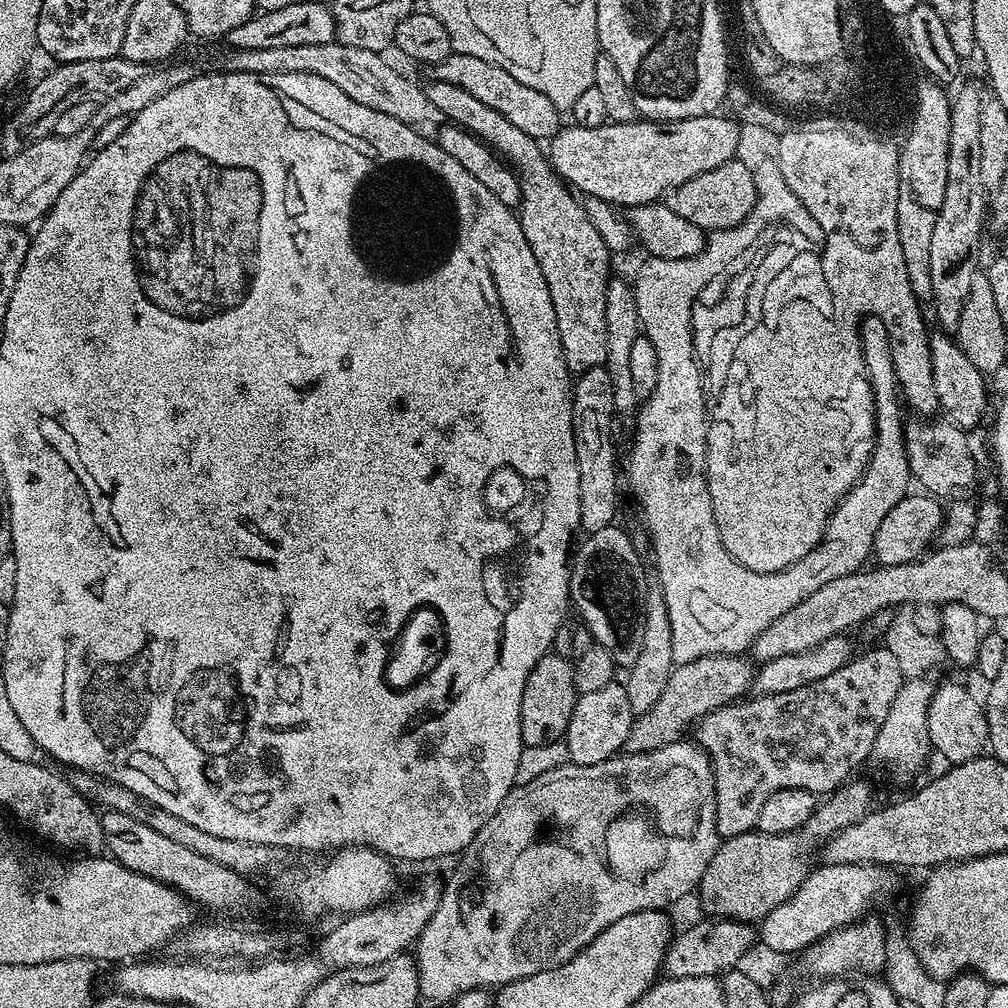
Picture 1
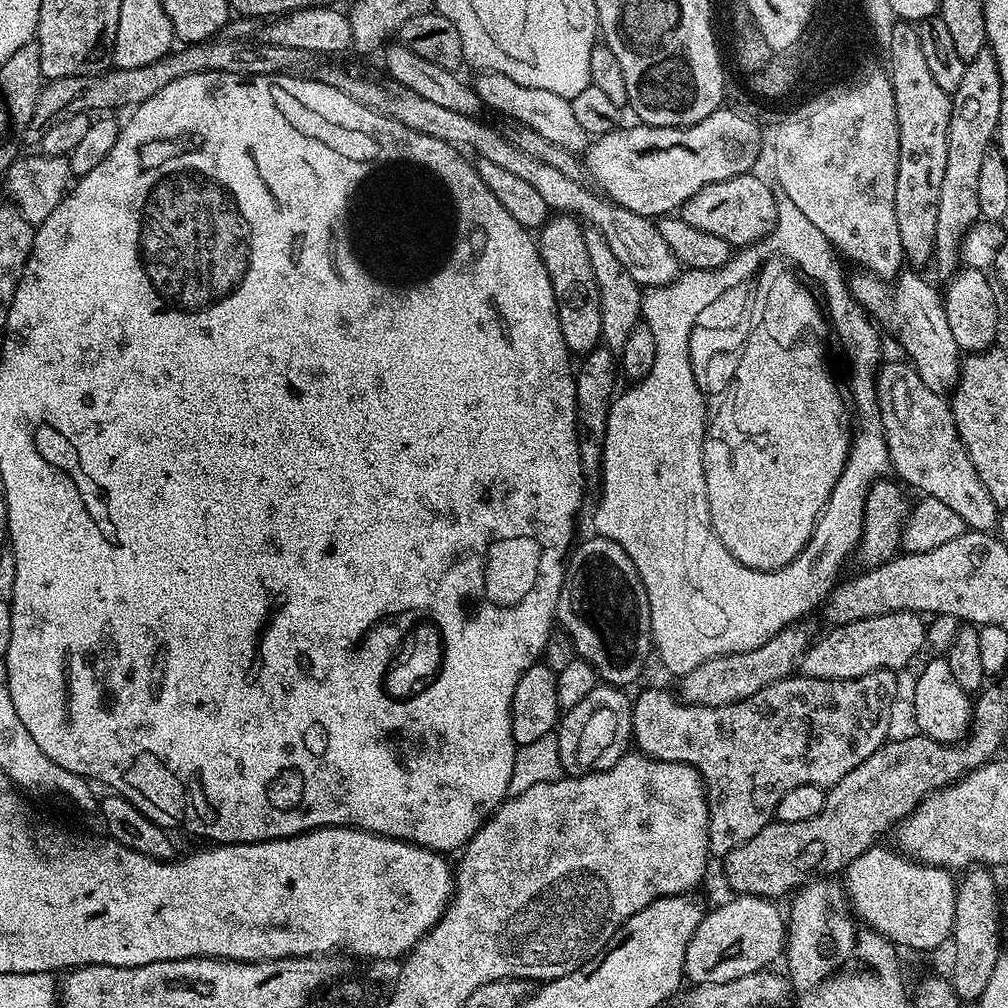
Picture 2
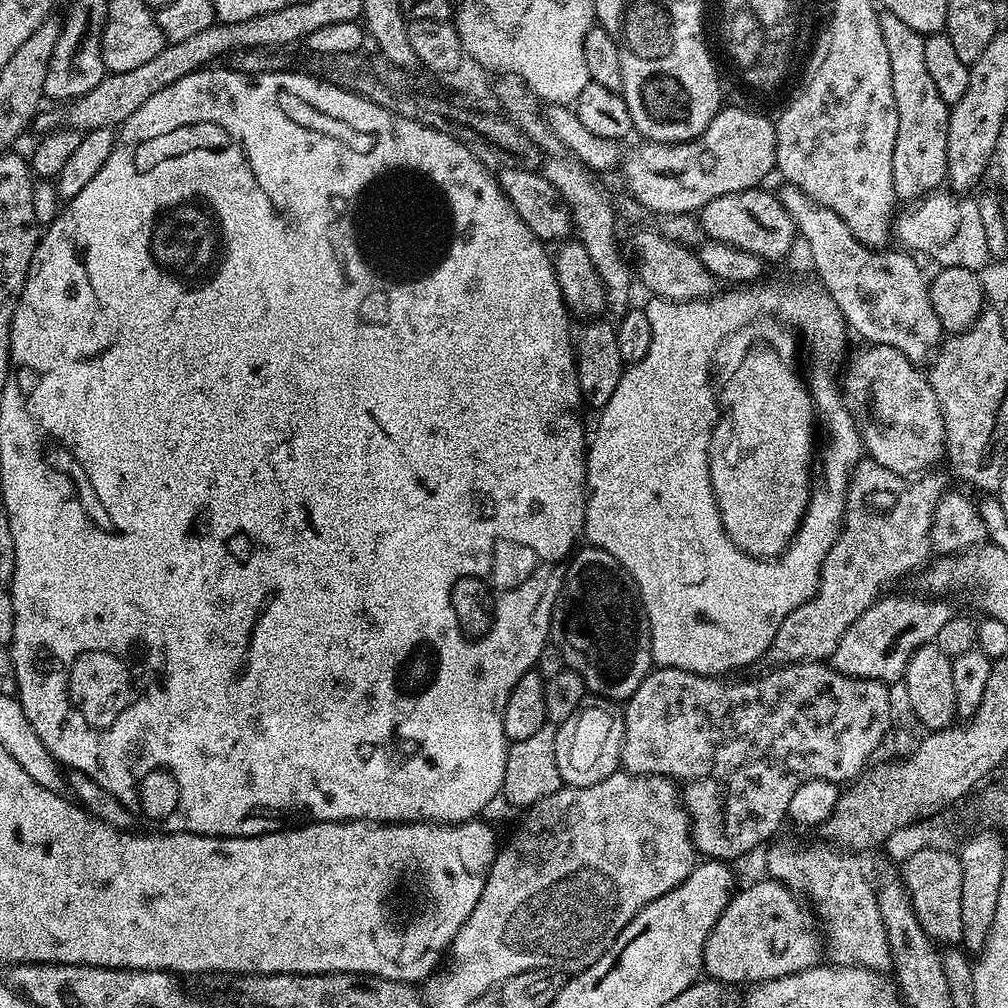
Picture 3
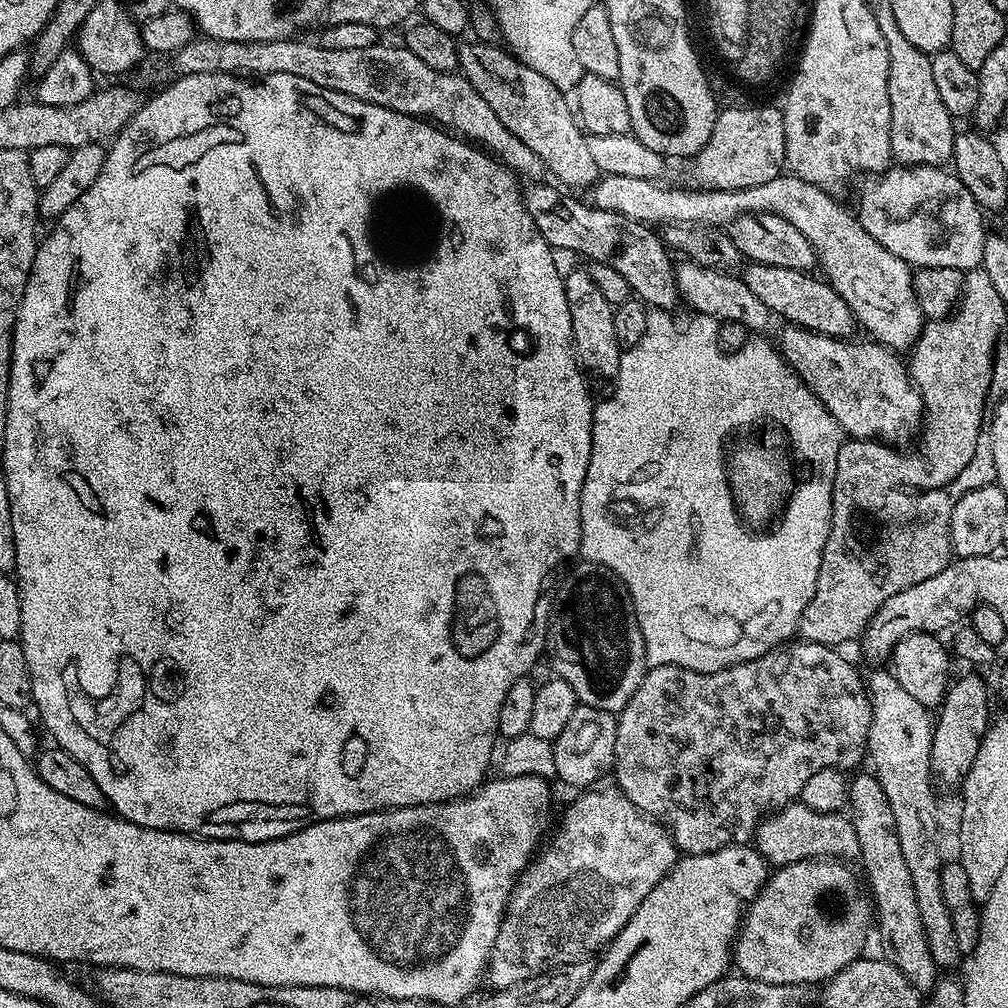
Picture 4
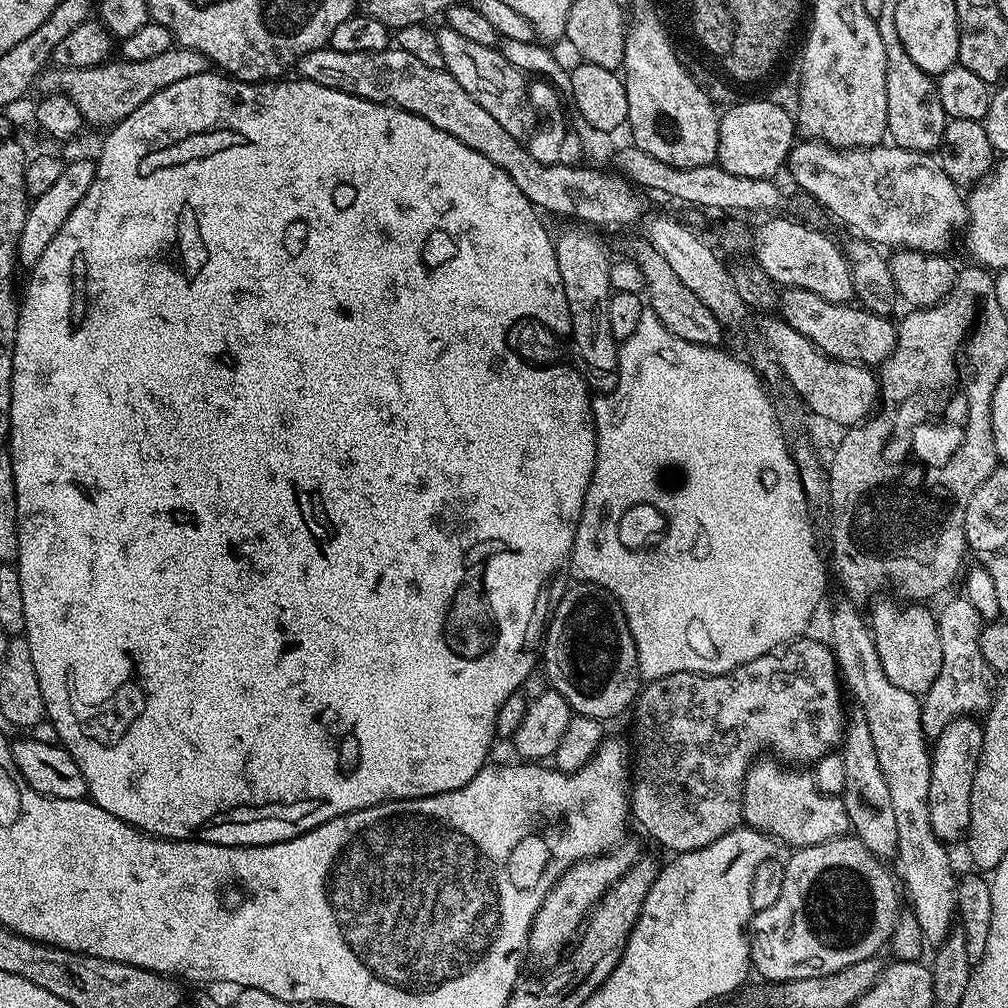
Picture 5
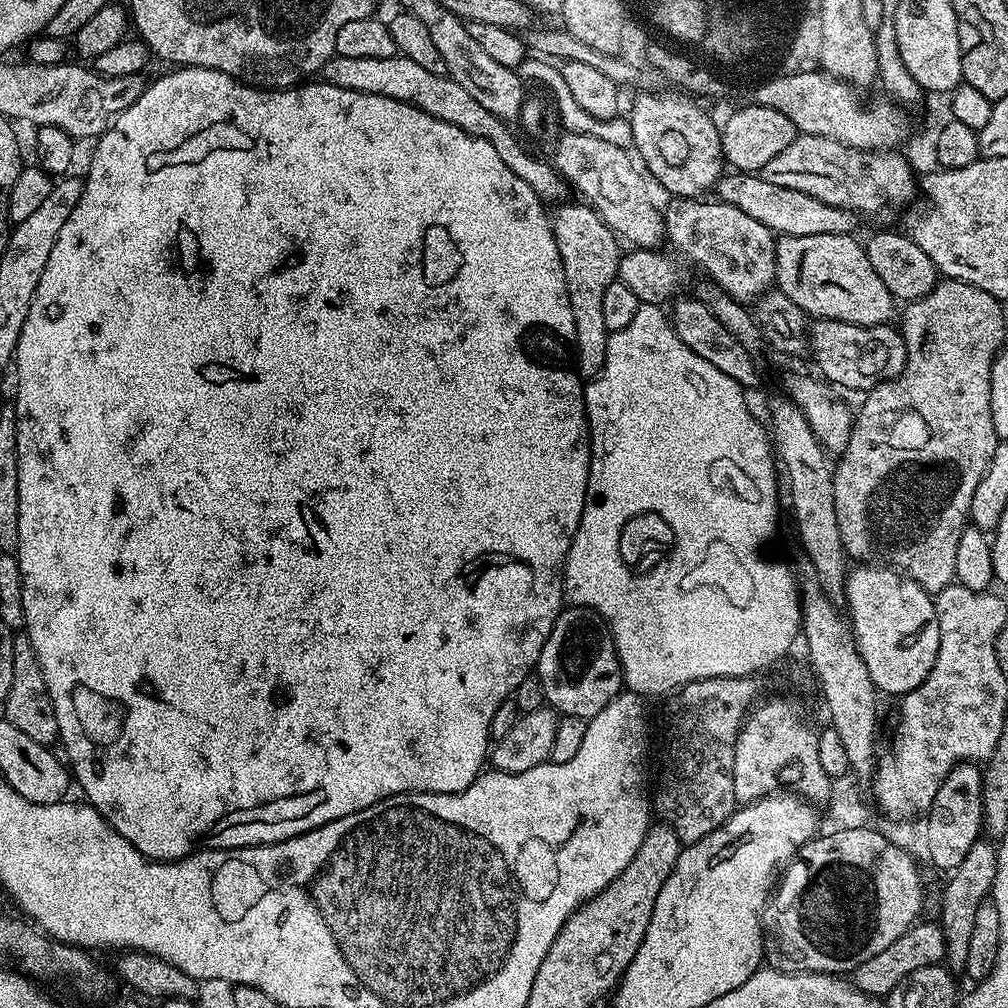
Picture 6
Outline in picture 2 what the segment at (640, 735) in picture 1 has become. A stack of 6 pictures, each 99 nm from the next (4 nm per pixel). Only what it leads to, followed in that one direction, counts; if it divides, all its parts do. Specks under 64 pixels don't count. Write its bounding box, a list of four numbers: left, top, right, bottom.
[679,622,810,708]

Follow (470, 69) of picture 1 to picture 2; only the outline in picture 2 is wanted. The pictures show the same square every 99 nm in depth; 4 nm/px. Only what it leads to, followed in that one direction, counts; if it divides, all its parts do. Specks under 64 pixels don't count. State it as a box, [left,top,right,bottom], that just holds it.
[474,72,590,154]

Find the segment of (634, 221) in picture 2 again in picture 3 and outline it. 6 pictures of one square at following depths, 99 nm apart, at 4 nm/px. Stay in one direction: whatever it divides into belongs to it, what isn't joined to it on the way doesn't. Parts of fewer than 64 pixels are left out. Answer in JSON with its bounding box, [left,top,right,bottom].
[632,230,718,300]

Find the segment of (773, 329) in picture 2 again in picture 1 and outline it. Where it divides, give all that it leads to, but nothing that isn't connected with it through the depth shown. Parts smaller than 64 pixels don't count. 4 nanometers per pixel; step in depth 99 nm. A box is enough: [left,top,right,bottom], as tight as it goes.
[704,251,876,572]

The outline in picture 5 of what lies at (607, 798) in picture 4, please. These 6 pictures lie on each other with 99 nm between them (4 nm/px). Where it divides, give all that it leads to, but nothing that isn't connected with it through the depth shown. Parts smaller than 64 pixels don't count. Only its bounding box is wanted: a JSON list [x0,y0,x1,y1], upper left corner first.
[530,842,638,965]

